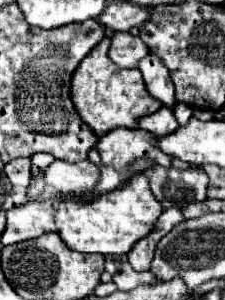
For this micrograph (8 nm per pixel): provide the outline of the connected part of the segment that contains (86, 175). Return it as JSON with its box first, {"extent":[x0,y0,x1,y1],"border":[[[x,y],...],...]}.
{"extent":[43,159,101,195],"border":[[[55,159],[45,169],[43,177],[45,183],[59,193],[81,195],[93,189],[93,185],[97,185],[97,177],[101,177],[101,171],[87,159],[81,163],[67,163]]]}

